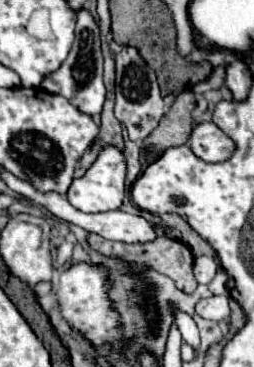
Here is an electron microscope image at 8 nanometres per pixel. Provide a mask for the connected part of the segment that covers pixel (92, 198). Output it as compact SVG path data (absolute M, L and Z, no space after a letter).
M106 146L100 152L98 160L88 168L88 172L80 180L72 182L72 186L66 192L66 198L80 212L118 210L120 204L122 204L122 198L124 198L124 176L126 176L124 154L118 148L114 148L114 146Z

